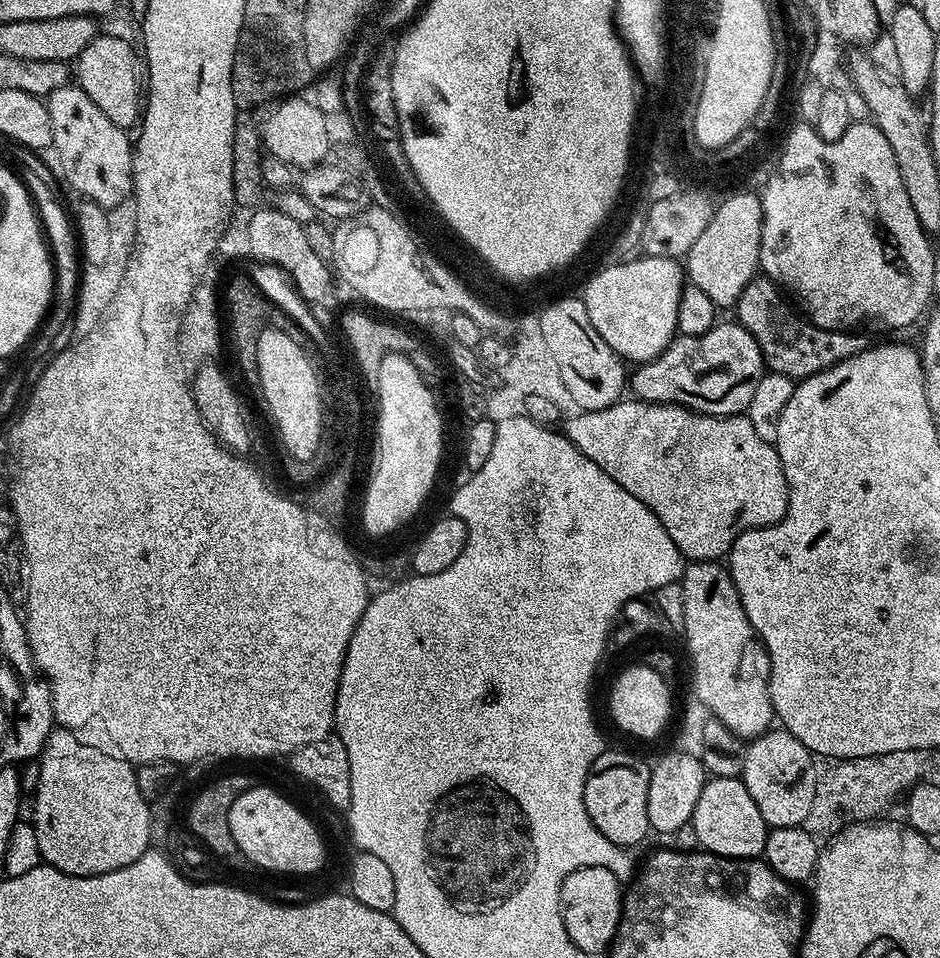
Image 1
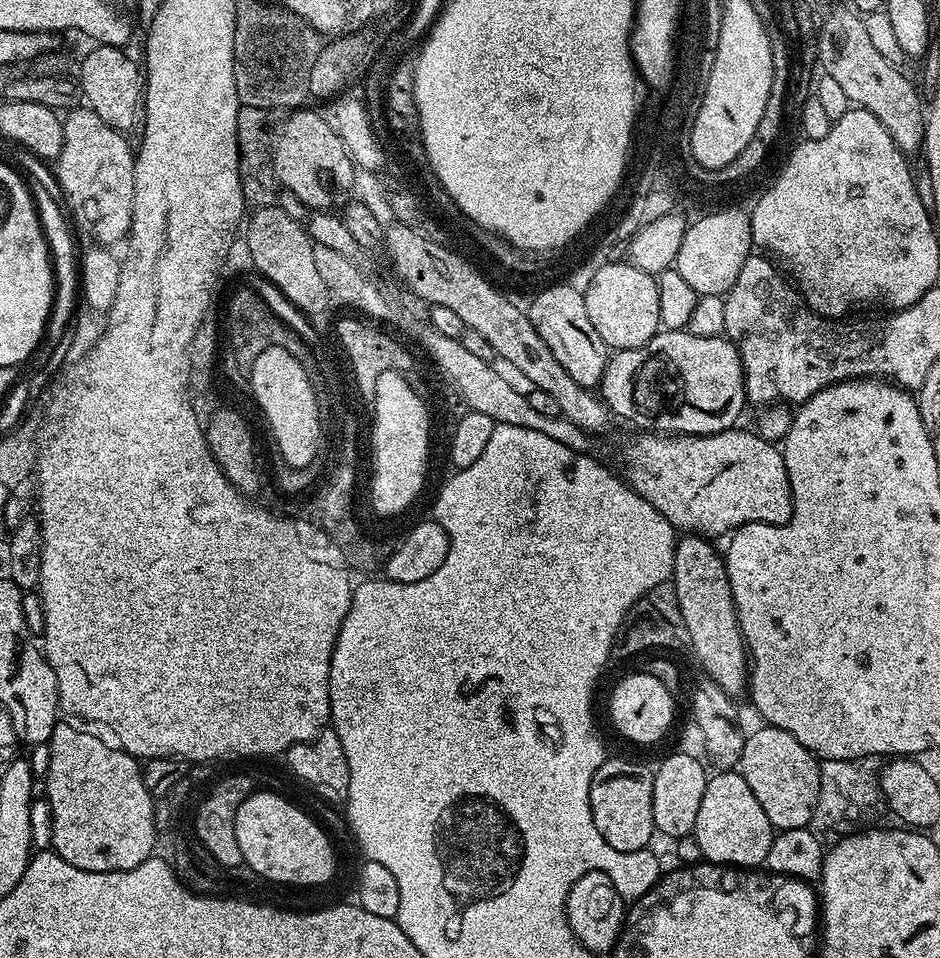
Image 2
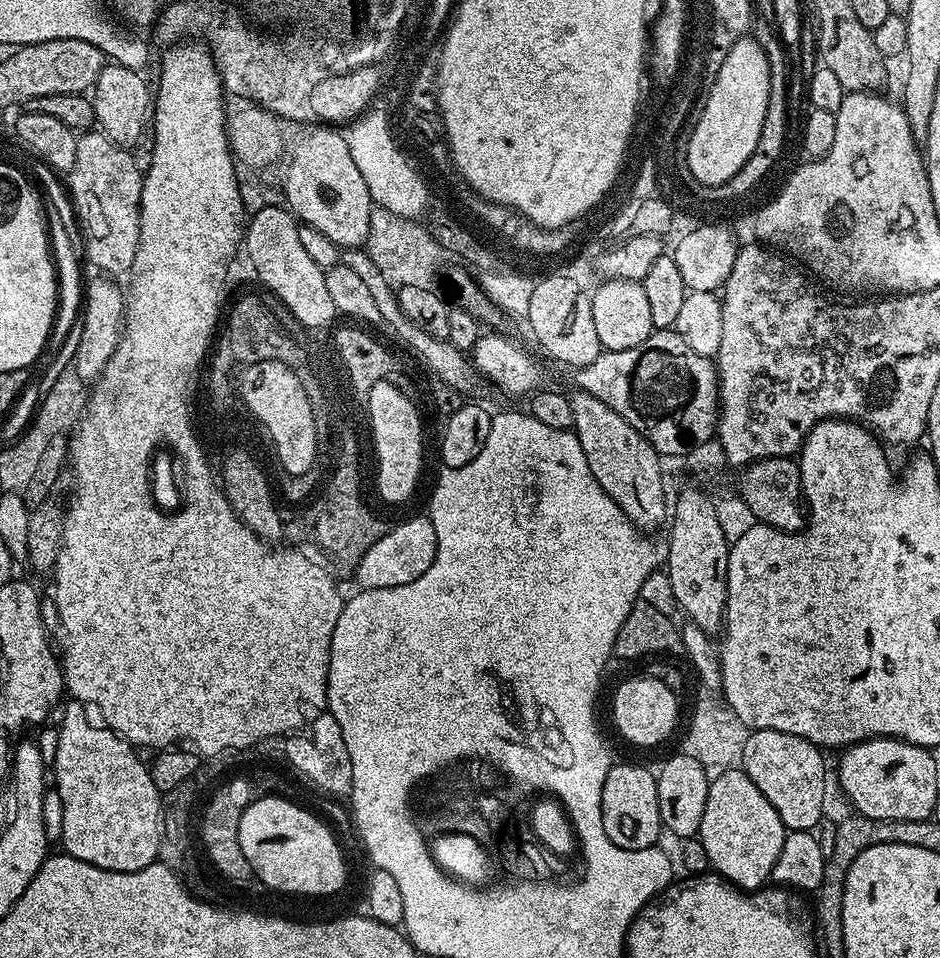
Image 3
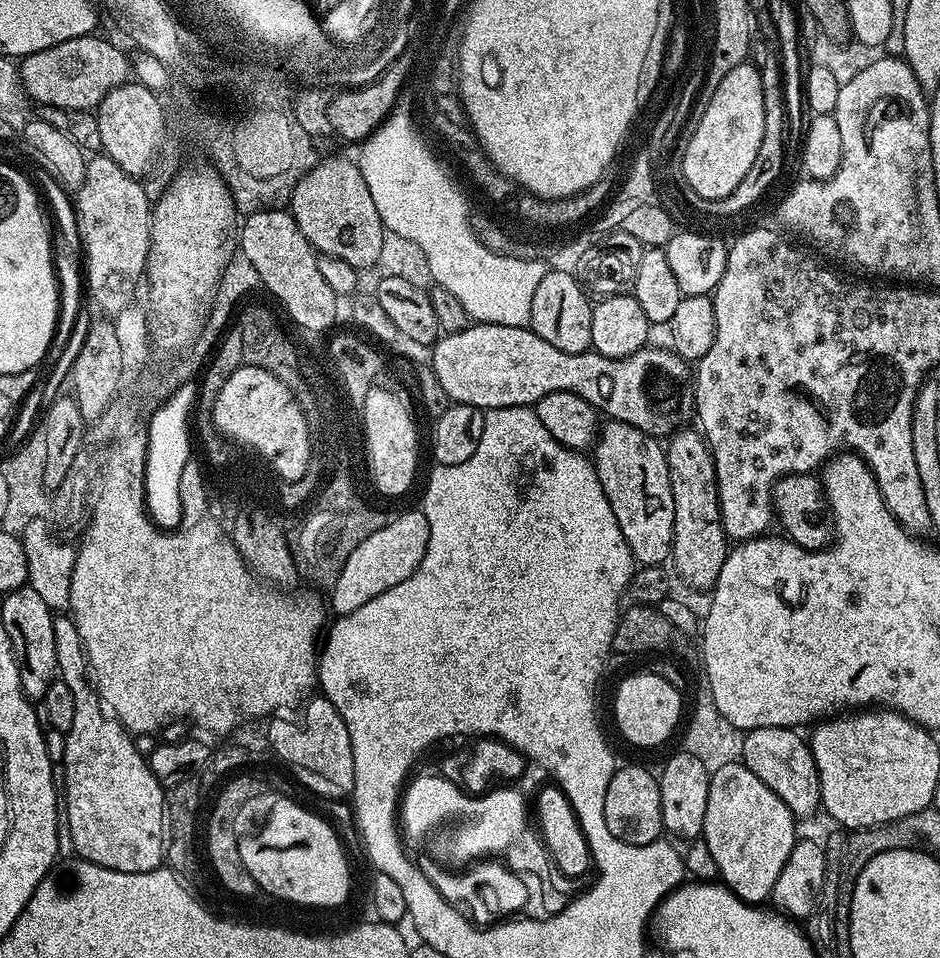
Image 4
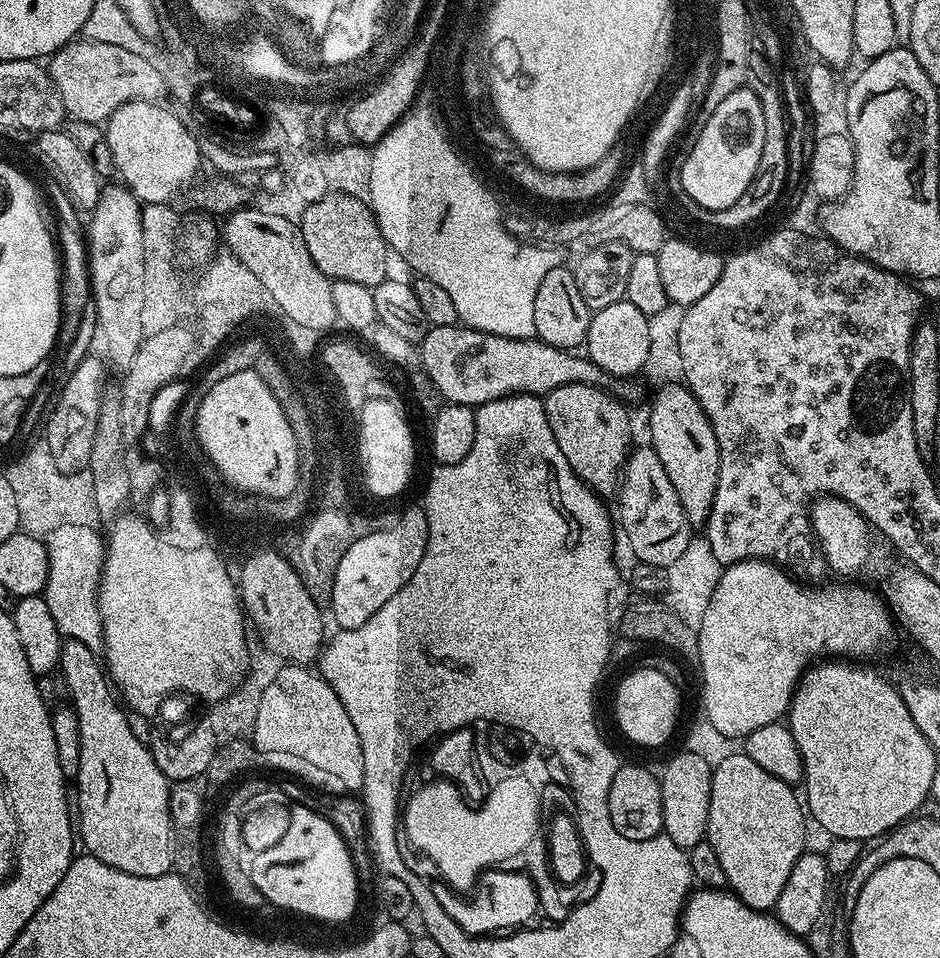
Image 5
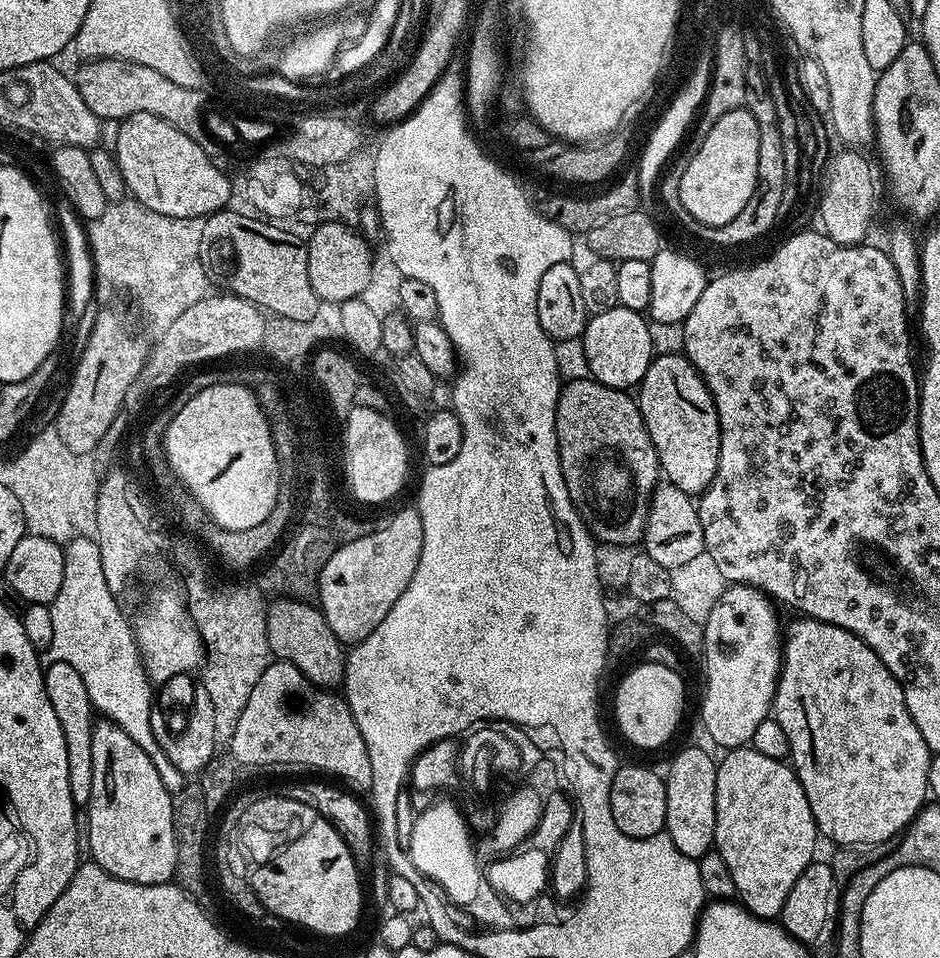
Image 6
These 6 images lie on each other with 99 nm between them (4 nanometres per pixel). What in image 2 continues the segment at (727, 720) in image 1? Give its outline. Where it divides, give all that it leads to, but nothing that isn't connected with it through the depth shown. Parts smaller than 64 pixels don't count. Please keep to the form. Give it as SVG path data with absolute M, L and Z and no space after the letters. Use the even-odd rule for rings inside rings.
M684 534L677 539L672 580L678 590L678 606L684 619L683 631L692 639L692 648L704 667L703 675L714 681L727 694L740 692L750 684L750 657L744 647L744 635L740 633L740 623L736 617L736 607L732 597L732 587L728 581L728 566L723 555L716 553L711 539Z

